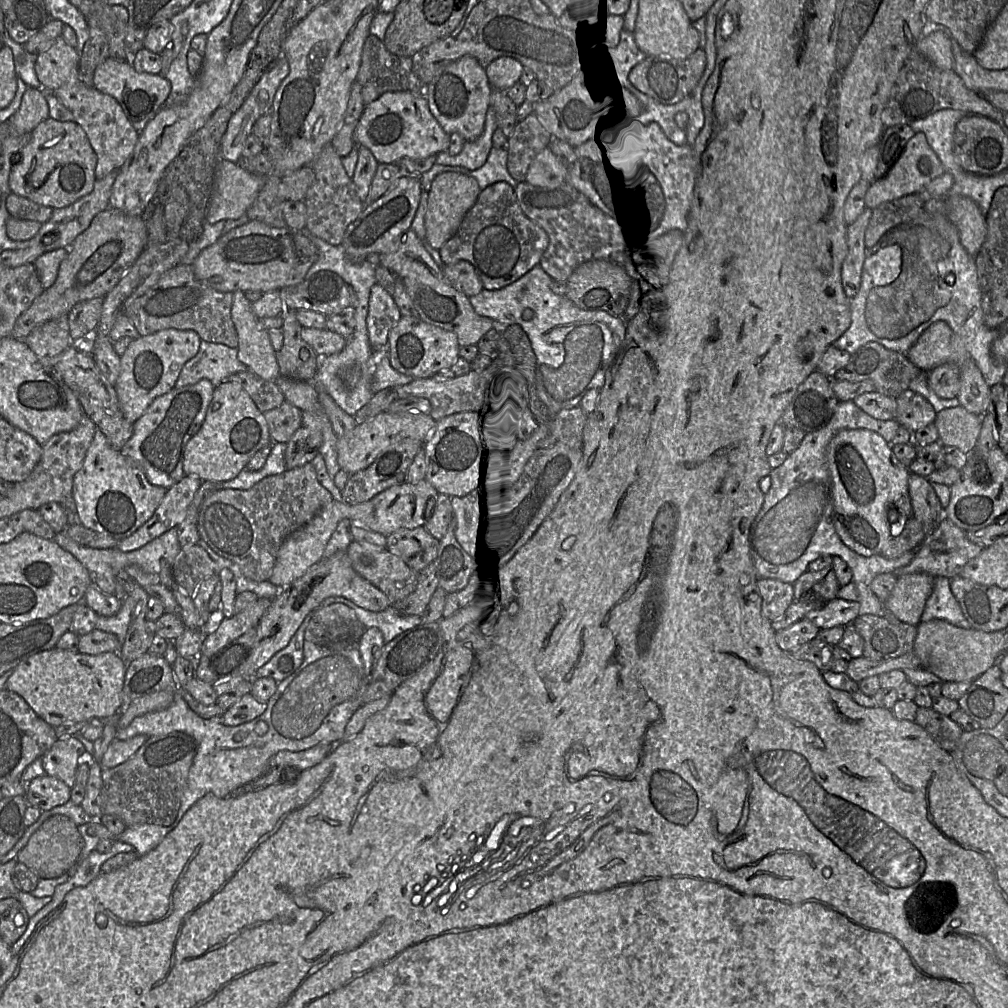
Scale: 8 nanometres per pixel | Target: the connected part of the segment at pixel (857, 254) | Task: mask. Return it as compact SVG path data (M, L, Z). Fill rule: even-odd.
M865 207L857 219L847 225L848 252L841 267L841 283L846 296L850 299L857 294L861 285L863 264L866 258L865 231L872 216L872 210L873 209Z

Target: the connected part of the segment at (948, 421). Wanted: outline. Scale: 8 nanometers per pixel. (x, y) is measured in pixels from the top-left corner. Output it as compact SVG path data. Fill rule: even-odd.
M958 405L936 413L934 424L942 445L956 447L967 454L976 445L982 416L971 413Z

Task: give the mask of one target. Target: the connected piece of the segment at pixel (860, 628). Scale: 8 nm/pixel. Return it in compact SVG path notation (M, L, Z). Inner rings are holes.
M859 615L851 623L862 637L863 657L887 660L911 652L917 636L917 626L901 622L889 615Z

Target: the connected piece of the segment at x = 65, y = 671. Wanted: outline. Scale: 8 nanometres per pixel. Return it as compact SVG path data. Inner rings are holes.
M55 647L19 663L5 688L21 696L52 727L89 722L115 716L123 709L126 666L127 663L116 652L88 655Z

